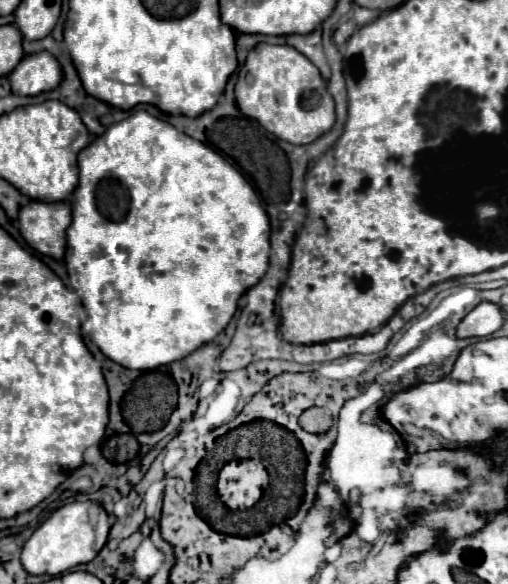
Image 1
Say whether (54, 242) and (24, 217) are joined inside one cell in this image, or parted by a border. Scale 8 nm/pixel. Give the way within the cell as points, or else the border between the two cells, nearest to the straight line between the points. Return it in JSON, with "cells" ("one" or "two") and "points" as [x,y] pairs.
{"cells":"one","points":[[39,232]]}

